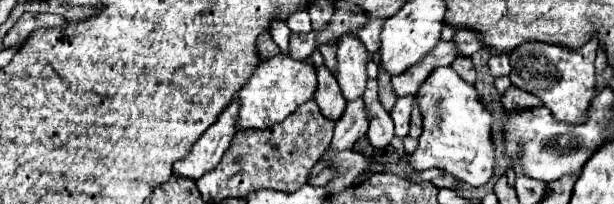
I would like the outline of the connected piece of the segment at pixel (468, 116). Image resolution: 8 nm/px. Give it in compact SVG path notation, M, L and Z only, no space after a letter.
M450 66L434 70L416 94L422 112L422 136L418 148L408 156L414 170L440 168L454 178L478 188L494 176L492 116L482 104L474 86L464 82Z

